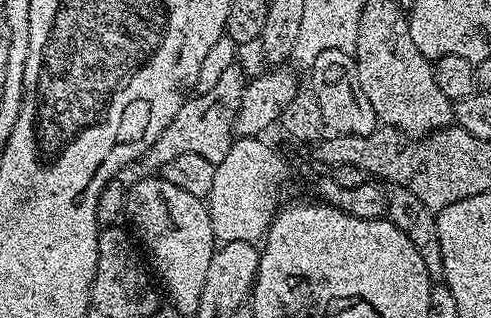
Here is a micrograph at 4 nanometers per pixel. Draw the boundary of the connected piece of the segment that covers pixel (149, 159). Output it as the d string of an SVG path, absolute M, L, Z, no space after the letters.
M234 65L225 69L213 89L184 101L181 109L177 109L177 117L173 117L173 121L169 121L169 125L161 129L157 141L153 141L151 146L142 152L145 166L152 169L161 168L165 161L173 161L173 157L181 157L181 153L198 153L200 157L205 157L205 161L213 164L222 161L233 142L235 115L241 105L245 86L245 76L243 77L243 71L239 67Z

